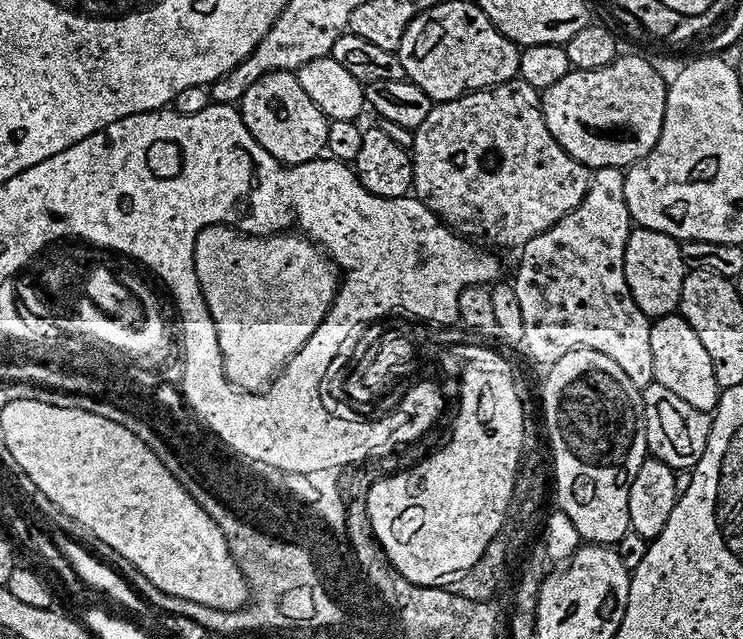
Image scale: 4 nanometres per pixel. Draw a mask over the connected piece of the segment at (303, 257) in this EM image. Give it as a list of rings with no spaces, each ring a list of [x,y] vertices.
[[[209,226],[203,228],[196,239],[196,273],[218,330],[224,369],[228,380],[245,392],[260,394],[272,387],[273,380],[283,372],[290,358],[294,358],[318,330],[336,297],[338,272],[332,261],[311,240],[292,235],[296,234],[245,238],[228,226]]]

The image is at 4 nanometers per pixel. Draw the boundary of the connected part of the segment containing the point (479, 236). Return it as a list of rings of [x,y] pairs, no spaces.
[[[509,80],[494,88],[467,93],[459,100],[437,103],[426,122],[414,131],[410,155],[416,199],[461,236],[483,242],[493,249],[523,249],[530,238],[542,234],[570,214],[582,202],[588,189],[589,168],[558,146],[540,109],[540,92],[525,80]]]

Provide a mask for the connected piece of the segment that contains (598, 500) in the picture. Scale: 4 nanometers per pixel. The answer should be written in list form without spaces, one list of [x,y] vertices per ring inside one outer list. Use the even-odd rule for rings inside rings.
[[[574,350],[570,354],[562,354],[562,358],[558,358],[558,362],[554,362],[547,369],[548,377],[544,380],[544,424],[548,427],[548,444],[550,449],[550,468],[554,473],[554,484],[556,480],[556,504],[555,507],[559,511],[566,514],[566,518],[570,518],[570,522],[574,522],[575,528],[578,530],[581,541],[590,544],[602,544],[605,546],[615,546],[621,540],[627,532],[630,531],[628,527],[628,503],[630,502],[630,482],[634,482],[634,474],[638,474],[638,466],[642,466],[642,462],[649,455],[648,443],[646,442],[646,422],[644,421],[644,398],[641,389],[634,386],[634,382],[630,382],[630,378],[626,378],[626,374],[622,374],[622,370],[614,363],[611,358],[606,358],[606,354],[598,354],[598,350]]]

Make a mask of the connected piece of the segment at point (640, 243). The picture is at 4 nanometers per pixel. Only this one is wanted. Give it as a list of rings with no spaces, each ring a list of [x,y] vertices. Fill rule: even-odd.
[[[633,227],[626,242],[624,273],[634,302],[650,318],[670,316],[679,309],[686,261],[681,245],[672,236],[662,234],[658,230]]]

